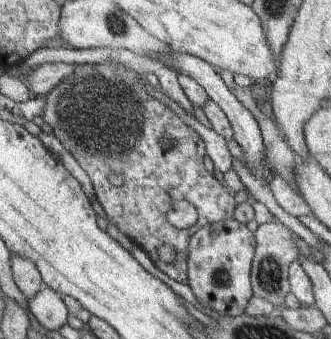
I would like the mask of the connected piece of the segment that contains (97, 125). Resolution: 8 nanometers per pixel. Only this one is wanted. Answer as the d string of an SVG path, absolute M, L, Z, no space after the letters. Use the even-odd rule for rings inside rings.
M111 61L104 62L99 65L77 65L74 64L74 73L68 75L66 79L62 79L59 85L56 85L52 91L46 95L46 105L44 105L44 113L39 122L45 122L54 128L54 135L62 142L62 145L76 158L76 161L80 164L83 170L86 171L92 184L94 184L94 191L98 200L99 210L102 215L106 217L115 225L123 234L128 236L131 242L136 243L140 248L144 249L145 253L150 257L150 260L157 264L157 268L170 278L186 284L189 281L188 269L189 269L189 241L193 239L194 233L200 232L206 225L212 225L212 223L224 223L233 218L235 210L235 197L230 195L230 189L228 185L222 185L222 181L216 181L214 173L210 173L210 169L206 169L206 161L210 161L208 153L206 153L206 143L202 141L201 135L196 130L192 129L192 125L186 125L185 121L182 121L181 117L172 107L162 105L161 101L158 101L156 97L151 97L146 93L144 89L144 83L138 79L136 73L132 73L132 83L128 84L126 81L122 81L123 66L115 64ZM160 137L168 137L168 145L162 145ZM114 173L123 174L126 182L124 185L114 185ZM190 213L198 214L198 221L186 221L186 217L190 217ZM162 245L172 245L174 247L174 261L172 263L164 263L158 259L158 247Z

